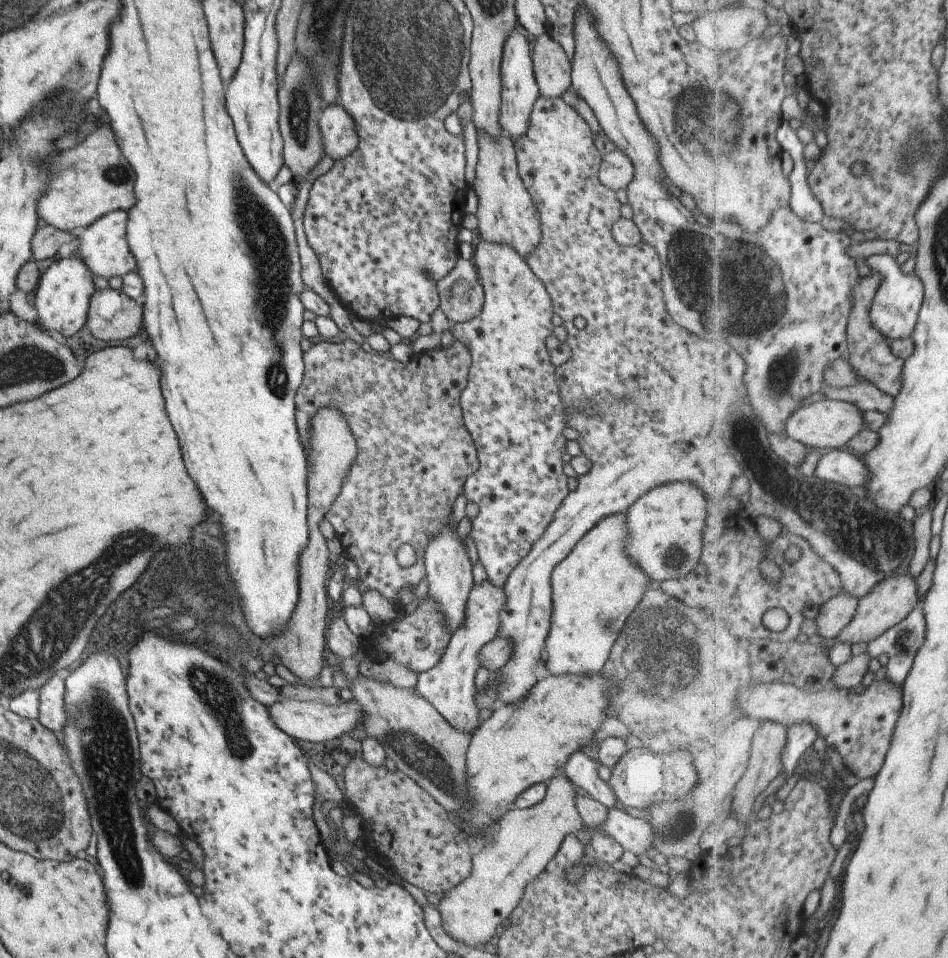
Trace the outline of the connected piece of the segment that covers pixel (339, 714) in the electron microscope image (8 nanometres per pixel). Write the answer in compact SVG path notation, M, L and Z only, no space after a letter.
M282 699L267 706L271 722L277 726L281 732L287 734L295 741L306 741L311 743L326 743L335 741L338 736L353 730L358 725L363 726L363 714L357 702L341 702L341 704L327 705L323 702L299 701L294 699Z

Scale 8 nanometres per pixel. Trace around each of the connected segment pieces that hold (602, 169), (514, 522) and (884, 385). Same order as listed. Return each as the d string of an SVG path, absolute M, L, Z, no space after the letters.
M615 149L602 155L597 178L603 187L615 193L618 190L625 191L632 180L633 172L631 162Z
M479 240L479 244L475 246L475 252L472 254L471 261L475 266L479 284L481 284L481 288L483 288L483 294L485 296L483 308L481 308L481 313L477 315L476 318L467 322L452 324L449 329L453 340L457 340L457 342L461 342L461 344L467 346L469 357L471 358L467 383L460 395L460 410L465 430L469 432L471 440L473 440L474 448L476 449L478 468L476 472L473 472L473 474L465 480L462 492L467 504L473 503L478 508L477 515L473 518L469 518L470 531L467 533L467 536L471 538L475 545L477 562L483 566L483 572L487 582L491 582L493 586L499 586L499 588L501 588L507 576L515 569L515 566L518 566L519 562L527 555L527 552L529 552L534 543L541 538L541 534L545 532L547 526L549 526L549 522L552 522L555 510L559 508L559 504L561 504L563 498L566 498L569 493L566 486L566 476L562 470L563 461L561 461L561 454L565 452L565 444L567 444L567 440L565 440L561 432L567 424L565 423L565 410L563 410L565 404L563 404L561 398L559 398L559 390L557 390L557 384L555 384L554 366L550 362L550 351L547 350L545 346L545 338L552 334L554 326L551 323L553 316L551 300L549 296L547 296L543 284L527 267L525 260L519 258L519 254L515 254L515 250L511 250L511 246L503 246L502 244L495 244L495 242Z
M872 270L869 276L861 278L861 282L855 286L854 310L851 312L848 326L849 355L847 360L859 374L859 378L896 398L903 390L903 368L906 366L906 361L899 358L891 349L887 334L879 330L875 322L871 322L871 310L874 309L875 298L878 296L883 280L883 274L879 270Z

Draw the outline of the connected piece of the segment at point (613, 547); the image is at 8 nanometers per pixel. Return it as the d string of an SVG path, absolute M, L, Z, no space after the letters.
M623 513L611 514L583 534L571 552L551 570L549 630L541 652L542 664L549 674L599 674L627 616L652 585L627 558L623 542L627 542Z

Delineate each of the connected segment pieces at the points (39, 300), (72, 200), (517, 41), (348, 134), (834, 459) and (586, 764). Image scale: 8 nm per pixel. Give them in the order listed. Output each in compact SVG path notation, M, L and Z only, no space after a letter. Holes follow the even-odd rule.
M77 253L53 262L40 276L34 293L31 294L36 314L35 326L39 326L39 330L45 330L47 334L57 332L65 339L73 336L85 325L87 304L93 292L93 274L87 270L87 266L83 266Z
M99 126L89 136L80 136L78 145L70 150L61 151L61 154L47 156L49 178L41 198L35 204L35 214L45 224L53 226L61 232L78 232L85 229L99 216L113 210L127 210L135 204L133 196L133 172L127 166L125 158L121 156L115 136L107 126ZM109 170L121 170L123 180L113 182L109 180Z
M515 30L509 32L503 42L502 58L499 66L500 108L499 128L502 134L513 140L519 140L527 130L527 118L533 102L538 98L537 86L532 72L531 44Z
M332 104L325 106L317 120L319 128L319 142L323 144L323 156L328 156L333 162L347 157L357 146L357 137L355 136L355 124L349 118L349 114L343 110L341 104Z
M831 449L822 454L816 474L850 488L865 487L871 480L871 470L867 468L865 461L841 449Z
M580 749L567 758L567 762L558 772L563 774L573 786L584 790L593 800L603 804L603 807L615 808L615 796L611 788L599 779L598 765L593 754Z

